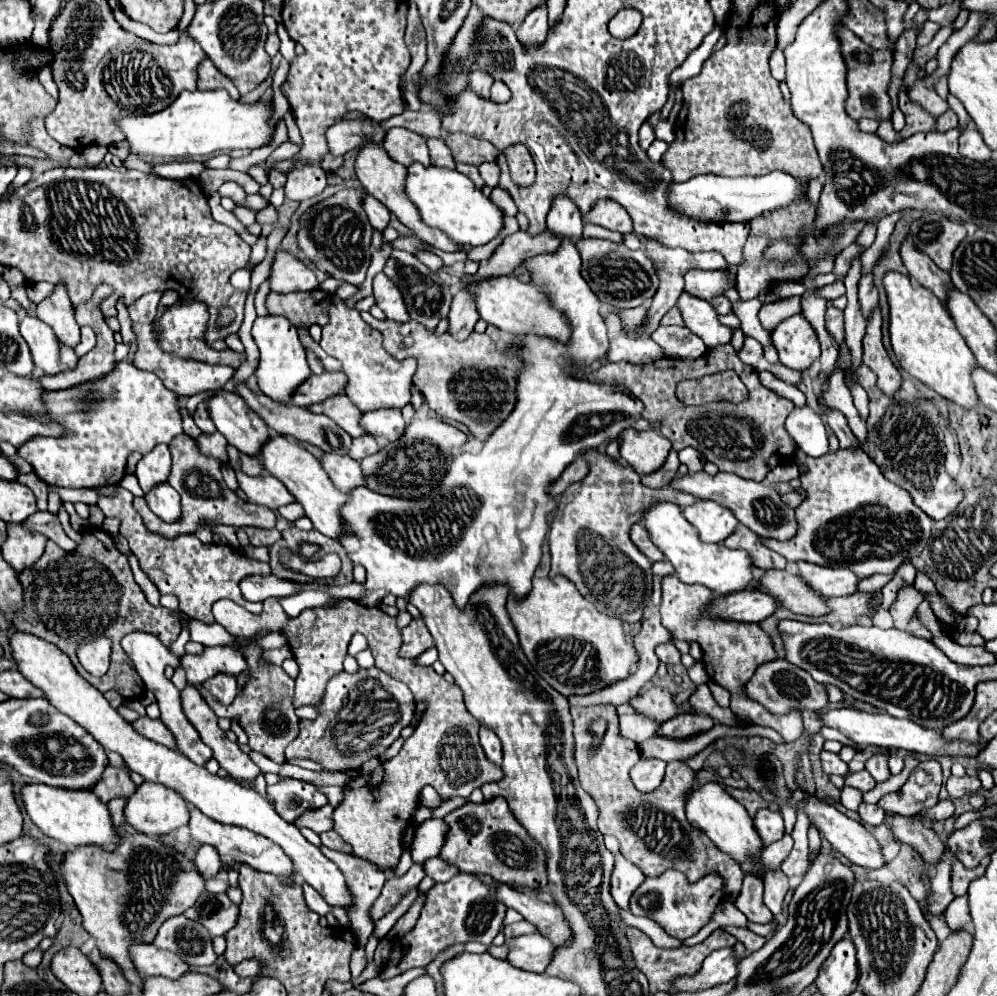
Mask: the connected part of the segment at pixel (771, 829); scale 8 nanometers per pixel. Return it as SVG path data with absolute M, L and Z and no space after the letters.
M760 809L754 817L754 827L760 833L762 841L766 845L778 841L784 837L784 821L782 821L782 813L780 811L770 811L770 809Z

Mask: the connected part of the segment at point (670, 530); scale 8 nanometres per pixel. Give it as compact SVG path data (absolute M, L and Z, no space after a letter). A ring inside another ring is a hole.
M674 503L654 505L654 509L648 509L648 513L644 515L642 523L650 531L650 537L658 545L658 549L674 565L676 577L682 583L704 585L704 587L716 591L718 595L730 595L730 593L748 589L756 581L754 563L748 553L728 549L724 543L720 543L720 545L704 543L698 537L698 531L686 521L686 517L682 515L682 509L678 505L674 505Z

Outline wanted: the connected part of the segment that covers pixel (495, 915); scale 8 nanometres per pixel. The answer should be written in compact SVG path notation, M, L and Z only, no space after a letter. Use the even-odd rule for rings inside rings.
M458 873L448 883L436 883L428 891L428 901L418 917L418 923L404 935L404 943L398 943L392 949L380 977L392 979L412 967L426 967L454 943L484 941L484 945L492 945L492 939L504 925L506 909L508 907L496 897L496 887L478 881L474 875Z

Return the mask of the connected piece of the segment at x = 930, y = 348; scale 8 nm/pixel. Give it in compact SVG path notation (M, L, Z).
M886 273L884 287L890 303L890 339L900 367L946 401L964 409L974 409L978 405L978 395L970 375L976 369L976 359L958 333L944 303L902 273Z

